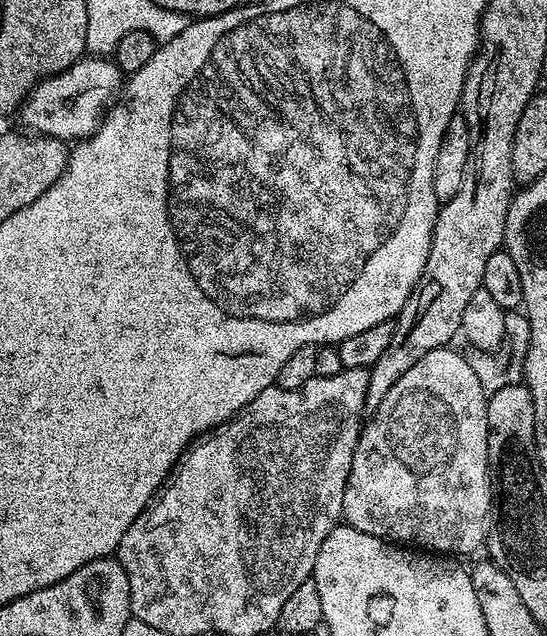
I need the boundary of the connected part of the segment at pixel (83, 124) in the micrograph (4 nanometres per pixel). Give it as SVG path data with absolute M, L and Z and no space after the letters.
M91 54L73 66L42 80L27 95L17 116L18 119L23 119L22 127L32 133L52 136L64 142L78 142L92 136L101 117L116 99L114 96L118 92L120 95L124 84L125 73L115 65L114 59Z

